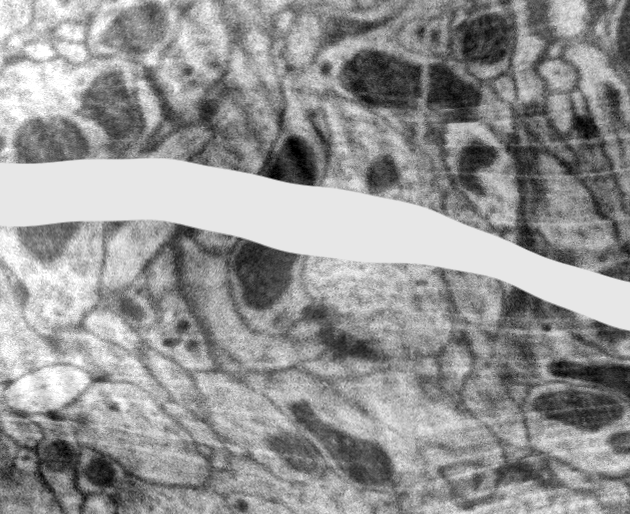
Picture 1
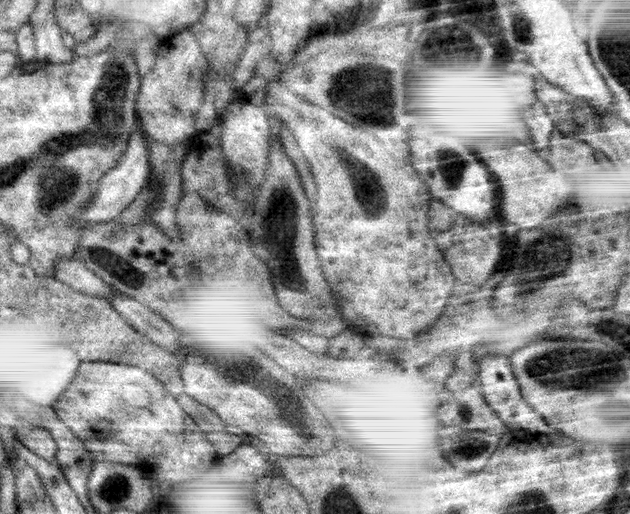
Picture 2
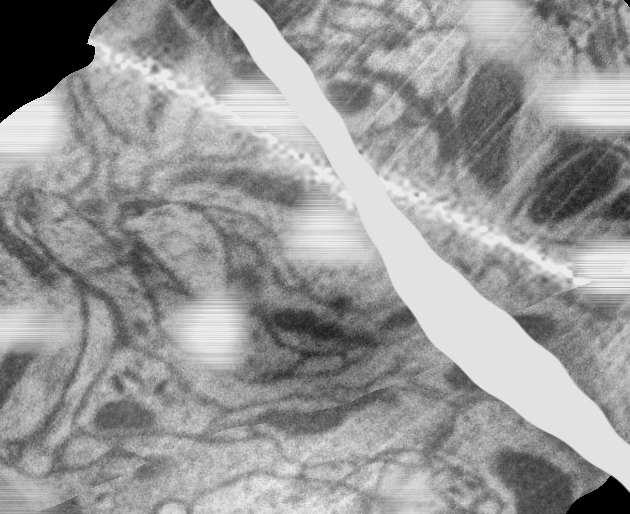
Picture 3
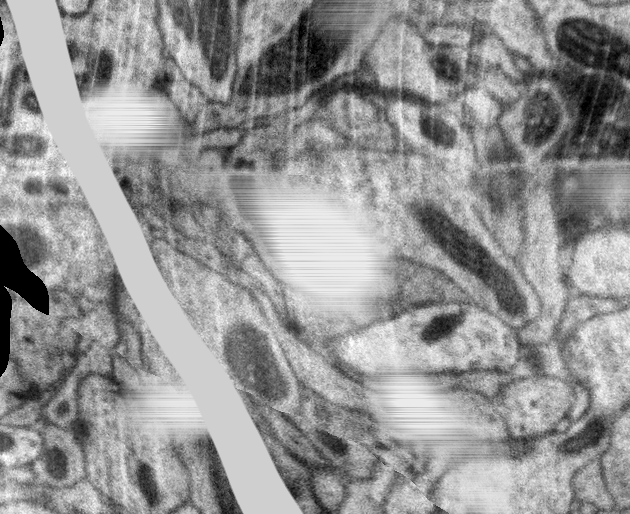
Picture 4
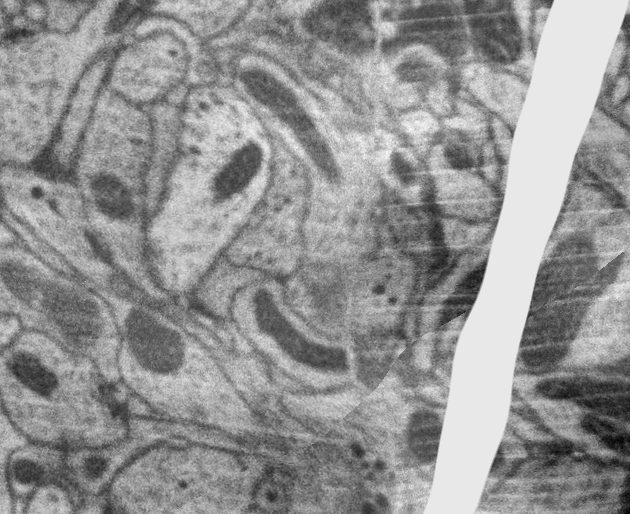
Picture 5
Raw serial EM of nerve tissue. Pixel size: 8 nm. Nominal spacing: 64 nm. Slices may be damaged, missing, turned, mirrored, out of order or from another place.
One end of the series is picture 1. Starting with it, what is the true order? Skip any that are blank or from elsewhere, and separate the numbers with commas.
1, 2, 3, 4, 5

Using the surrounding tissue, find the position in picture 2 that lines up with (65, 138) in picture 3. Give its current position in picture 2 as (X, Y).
(237, 5)

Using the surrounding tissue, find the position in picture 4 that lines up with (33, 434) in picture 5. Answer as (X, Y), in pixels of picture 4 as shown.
(91, 469)

